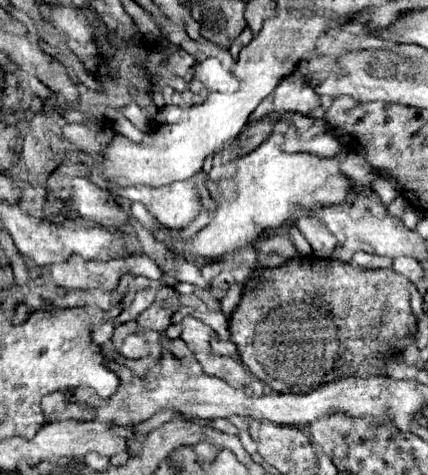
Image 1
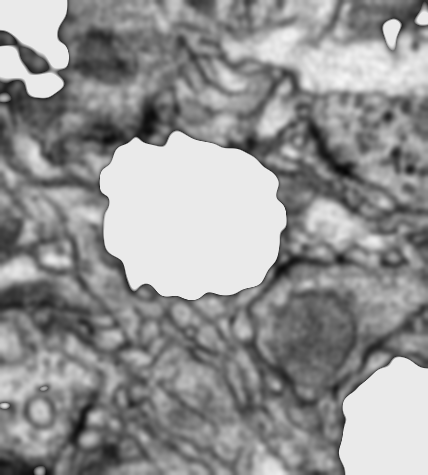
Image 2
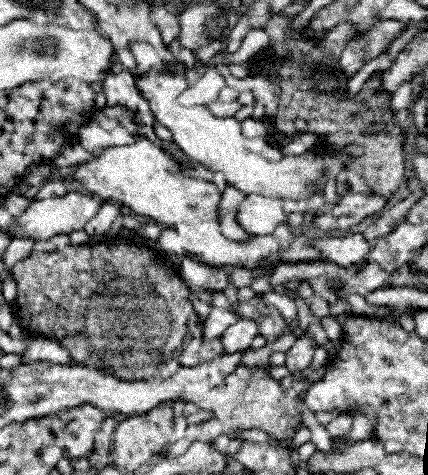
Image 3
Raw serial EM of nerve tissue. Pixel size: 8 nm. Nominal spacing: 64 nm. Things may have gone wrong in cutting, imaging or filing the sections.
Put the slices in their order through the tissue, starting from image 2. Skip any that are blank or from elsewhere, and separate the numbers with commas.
2, 3, 1

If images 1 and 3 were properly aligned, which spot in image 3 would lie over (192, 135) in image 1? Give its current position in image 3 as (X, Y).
(237, 148)

